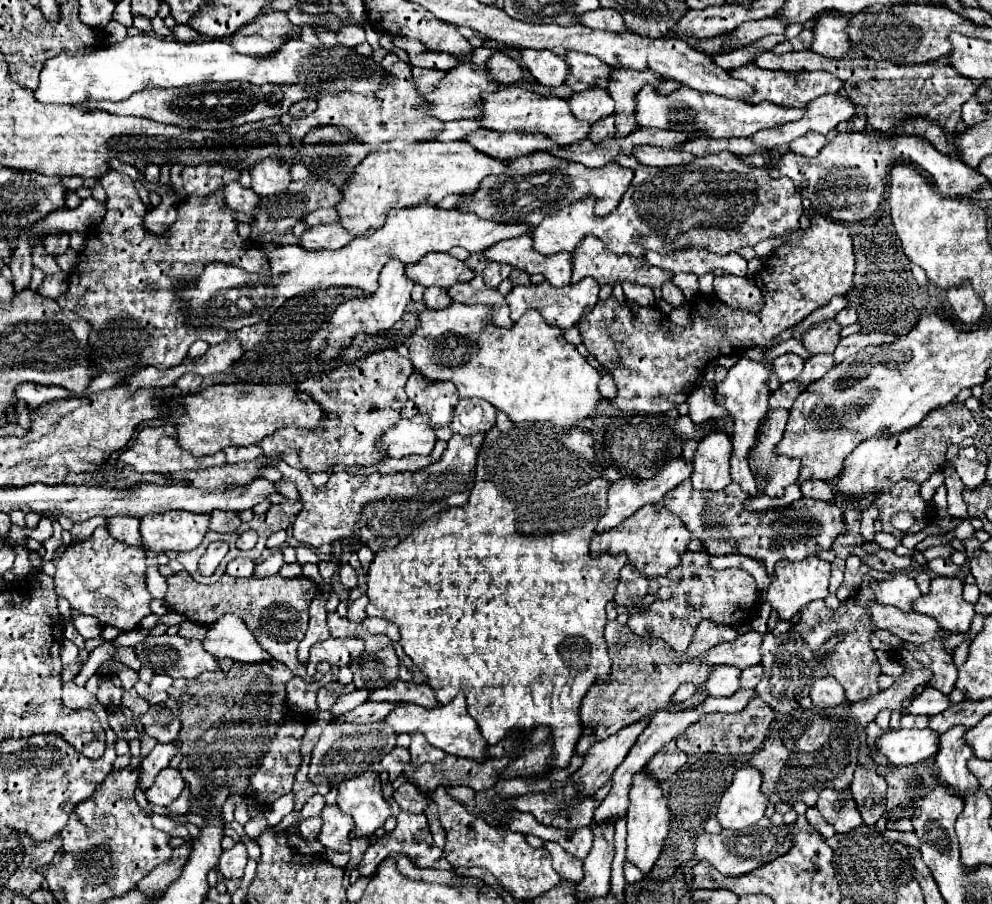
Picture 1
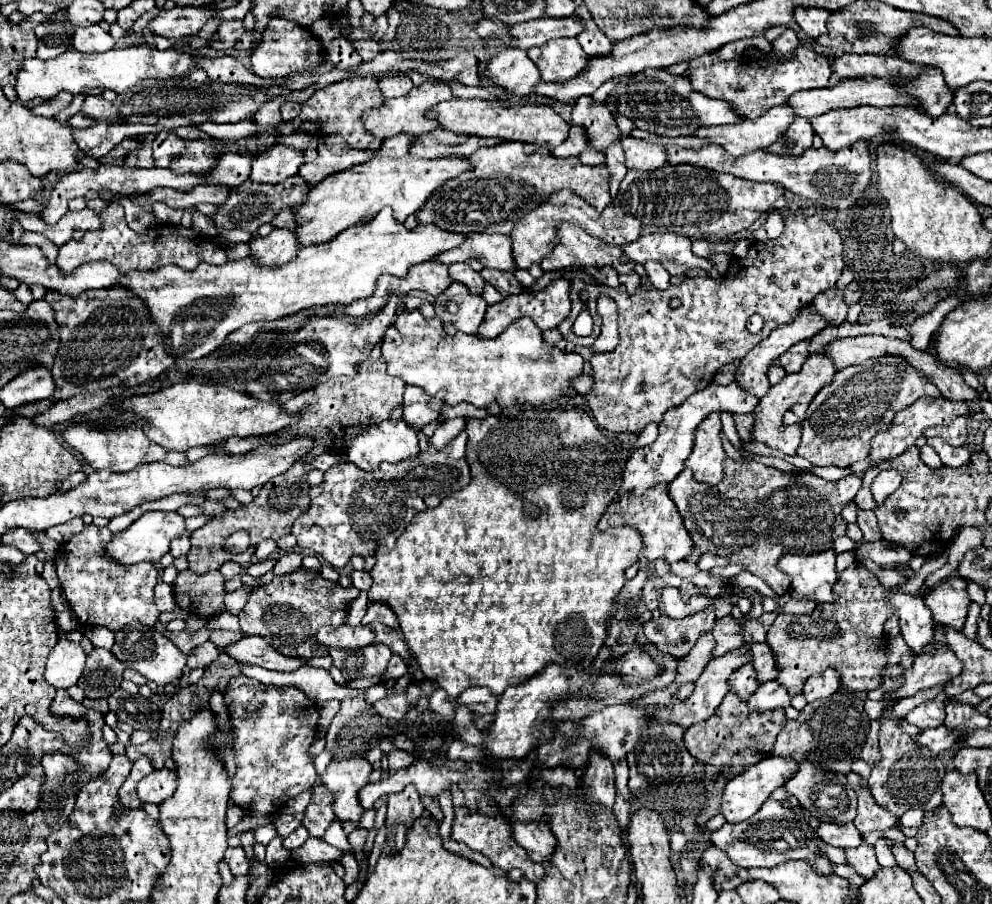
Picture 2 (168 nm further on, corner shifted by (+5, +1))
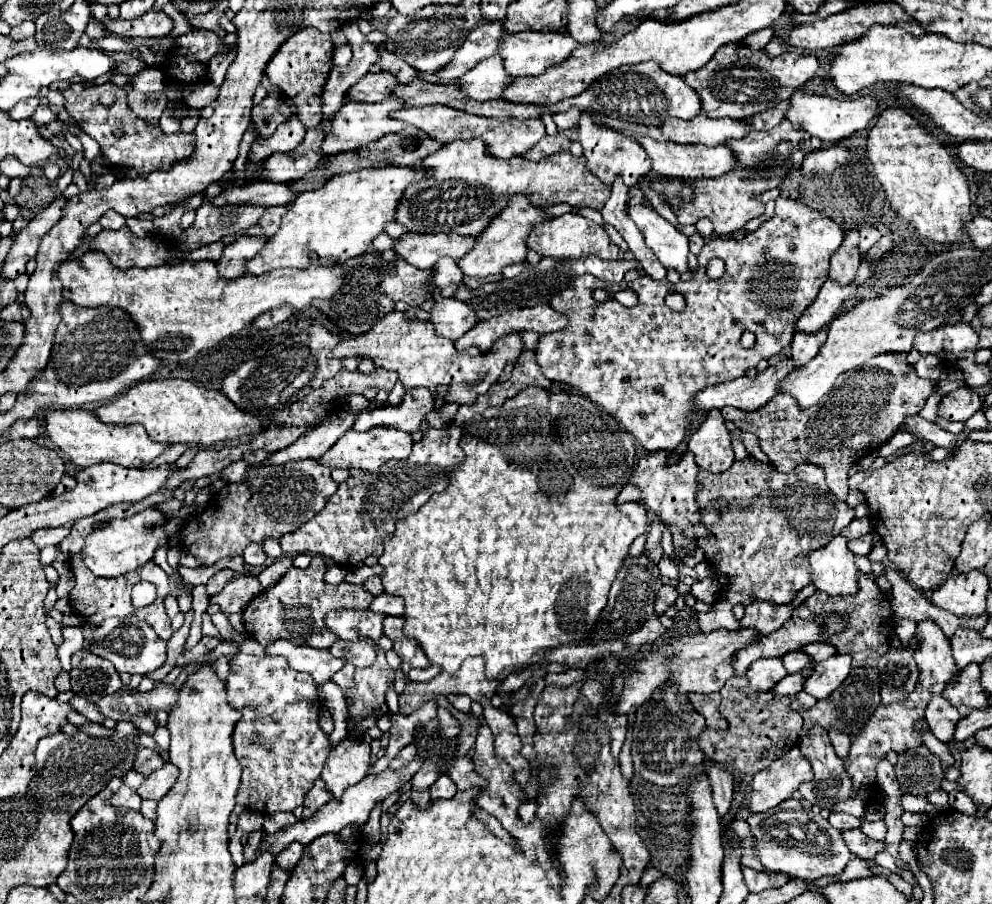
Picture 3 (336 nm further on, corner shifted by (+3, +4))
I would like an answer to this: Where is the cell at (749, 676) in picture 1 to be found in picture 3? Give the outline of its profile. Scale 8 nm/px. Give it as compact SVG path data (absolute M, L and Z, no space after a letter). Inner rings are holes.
M789 651L789 653L781 655L781 661L783 661L783 667L787 669L787 673L797 673L797 671L801 671L811 659L809 659L805 653L801 653L801 651Z

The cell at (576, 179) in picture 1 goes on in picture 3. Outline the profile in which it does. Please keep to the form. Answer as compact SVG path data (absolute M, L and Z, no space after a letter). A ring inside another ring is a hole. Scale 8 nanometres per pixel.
M481 139L471 141L451 141L445 147L441 147L435 155L427 157L417 167L431 167L433 177L419 183L417 187L407 187L407 195L403 195L403 203L397 211L397 223L405 225L411 233L459 233L459 235L479 235L493 217L497 217L507 203L511 201L513 193L525 193L531 195L531 201L535 205L557 205L557 203L569 203L571 207L591 207L595 211L601 211L605 201L611 195L611 185L603 183L597 175L591 173L587 167L585 157L573 157L569 151L561 151L557 155L543 157L541 161L529 161L523 157L511 157L511 159L499 159L489 153L487 143Z

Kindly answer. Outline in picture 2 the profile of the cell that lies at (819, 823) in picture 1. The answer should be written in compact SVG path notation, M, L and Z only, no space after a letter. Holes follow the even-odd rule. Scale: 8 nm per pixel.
M823 822L817 830L819 838L837 848L857 848L859 846L859 832L855 824L829 824Z

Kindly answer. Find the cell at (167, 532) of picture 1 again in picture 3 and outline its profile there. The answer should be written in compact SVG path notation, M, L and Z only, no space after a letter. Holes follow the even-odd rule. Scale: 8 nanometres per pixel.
M145 509L141 513L135 513L127 519L111 519L103 525L103 529L93 531L83 547L83 559L85 565L93 571L97 577L117 577L123 573L129 573L143 563L151 561L155 551L161 545L167 545L169 535L165 531L167 517L159 513L157 509Z

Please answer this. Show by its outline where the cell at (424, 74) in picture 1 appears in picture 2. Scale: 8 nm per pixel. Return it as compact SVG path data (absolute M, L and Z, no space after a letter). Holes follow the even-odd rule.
M383 76L379 78L379 90L383 94L383 98L395 98L395 96L405 96L409 94L409 90L413 88L413 82L407 76Z

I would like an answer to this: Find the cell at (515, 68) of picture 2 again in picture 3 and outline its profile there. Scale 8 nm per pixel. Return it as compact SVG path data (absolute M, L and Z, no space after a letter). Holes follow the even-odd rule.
M499 55L479 61L471 71L467 71L459 79L459 87L465 91L465 95L469 95L475 101L499 99L509 85L511 75L507 73Z

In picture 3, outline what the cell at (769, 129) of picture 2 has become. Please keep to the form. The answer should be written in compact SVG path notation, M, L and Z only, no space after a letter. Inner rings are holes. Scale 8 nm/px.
M699 113L691 121L683 119L667 119L663 123L663 135L667 141L673 143L703 143L707 147L717 147L723 145L729 139L741 139L753 127L747 121L741 119L711 119L705 113Z

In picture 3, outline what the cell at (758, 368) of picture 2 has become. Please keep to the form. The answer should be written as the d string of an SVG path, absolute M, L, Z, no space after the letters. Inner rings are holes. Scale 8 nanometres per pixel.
M825 281L817 299L803 311L803 315L795 321L795 331L807 331L807 333L817 333L823 327L835 319L835 315L841 313L843 301L847 295L855 295L857 285L851 283L847 287L839 287L837 283Z

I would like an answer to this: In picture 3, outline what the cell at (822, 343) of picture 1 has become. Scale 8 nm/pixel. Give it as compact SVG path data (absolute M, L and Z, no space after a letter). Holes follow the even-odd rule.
M851 231L845 237L845 241L841 243L841 247L835 251L835 255L831 257L829 281L835 281L839 285L849 285L855 281L855 275L857 275L857 269L861 263L857 243L859 243L859 233Z

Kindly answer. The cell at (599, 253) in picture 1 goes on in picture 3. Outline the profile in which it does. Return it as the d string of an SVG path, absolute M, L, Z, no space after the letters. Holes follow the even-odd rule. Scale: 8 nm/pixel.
M565 213L561 217L553 217L547 223L541 223L539 227L535 227L535 233L529 235L527 239L529 249L537 251L541 257L551 257L555 261L561 259L577 259L581 255L597 255L604 260L615 260L619 256L619 247L615 245L605 229L595 225L593 221L577 215L577 213Z

